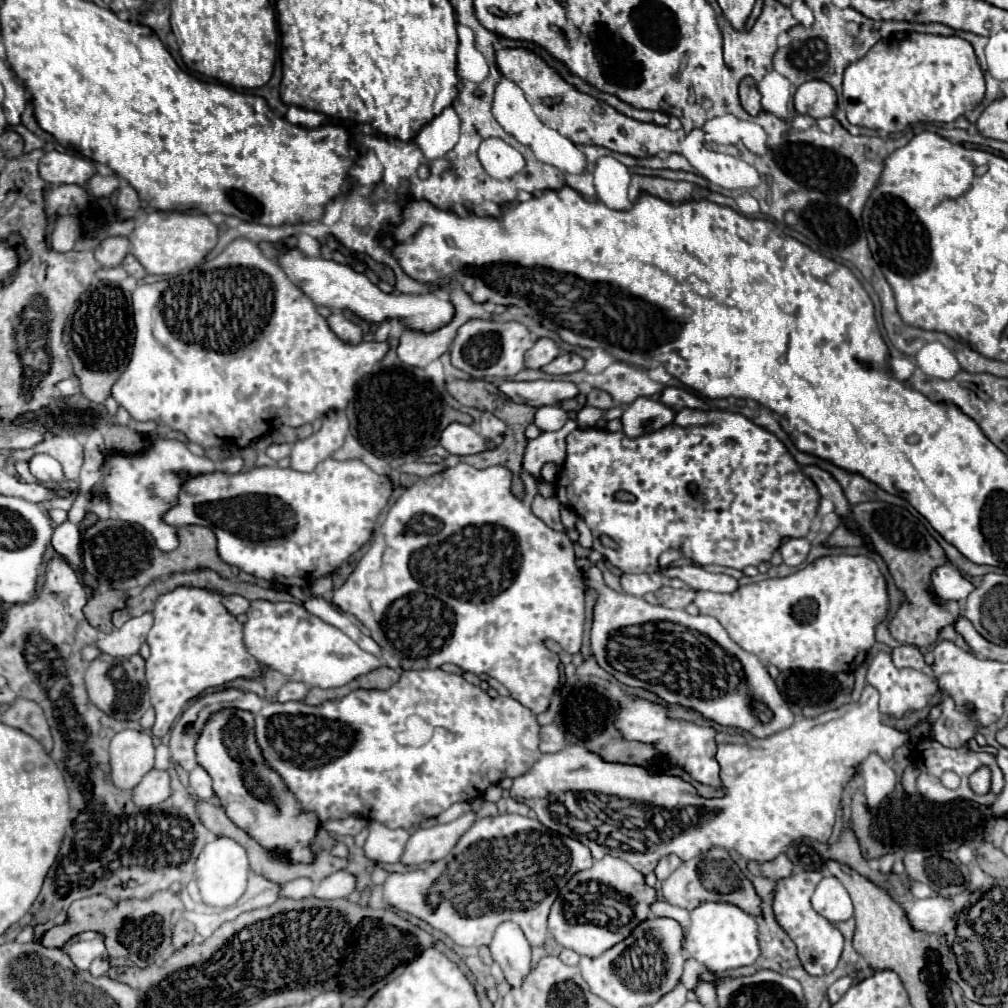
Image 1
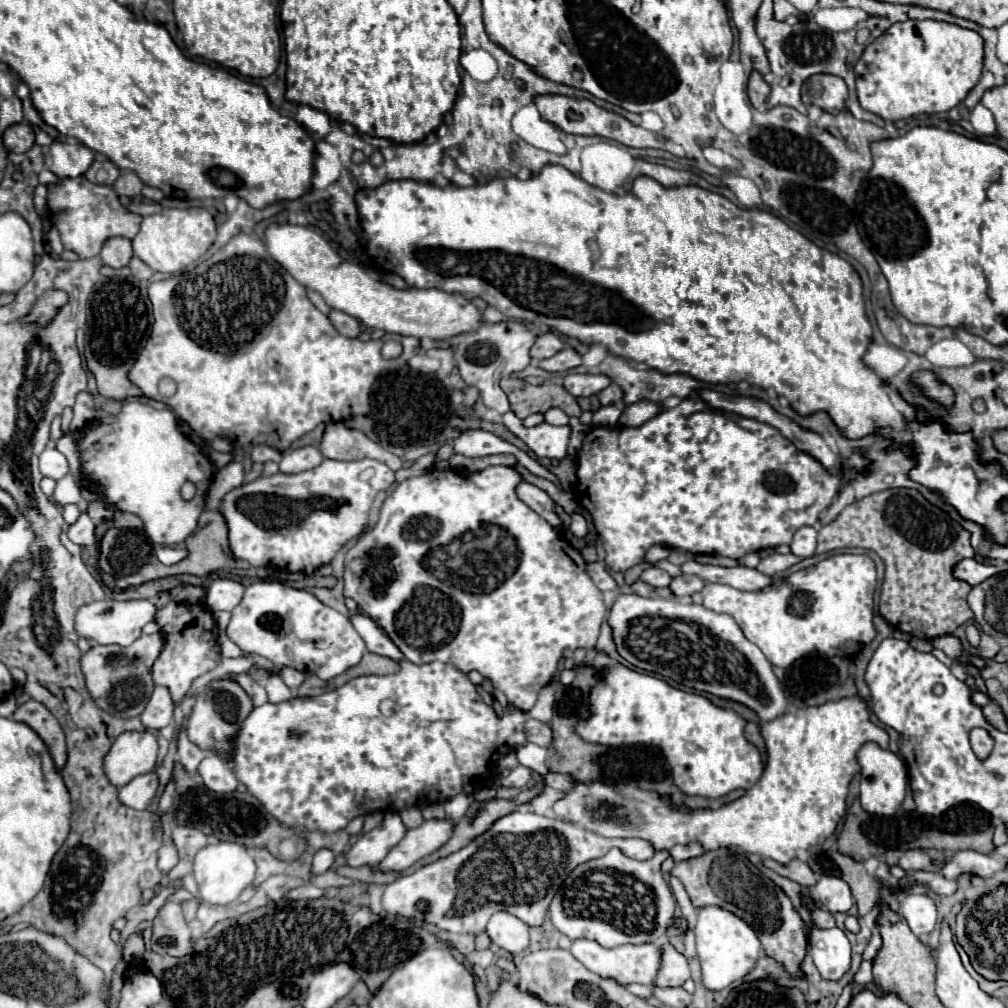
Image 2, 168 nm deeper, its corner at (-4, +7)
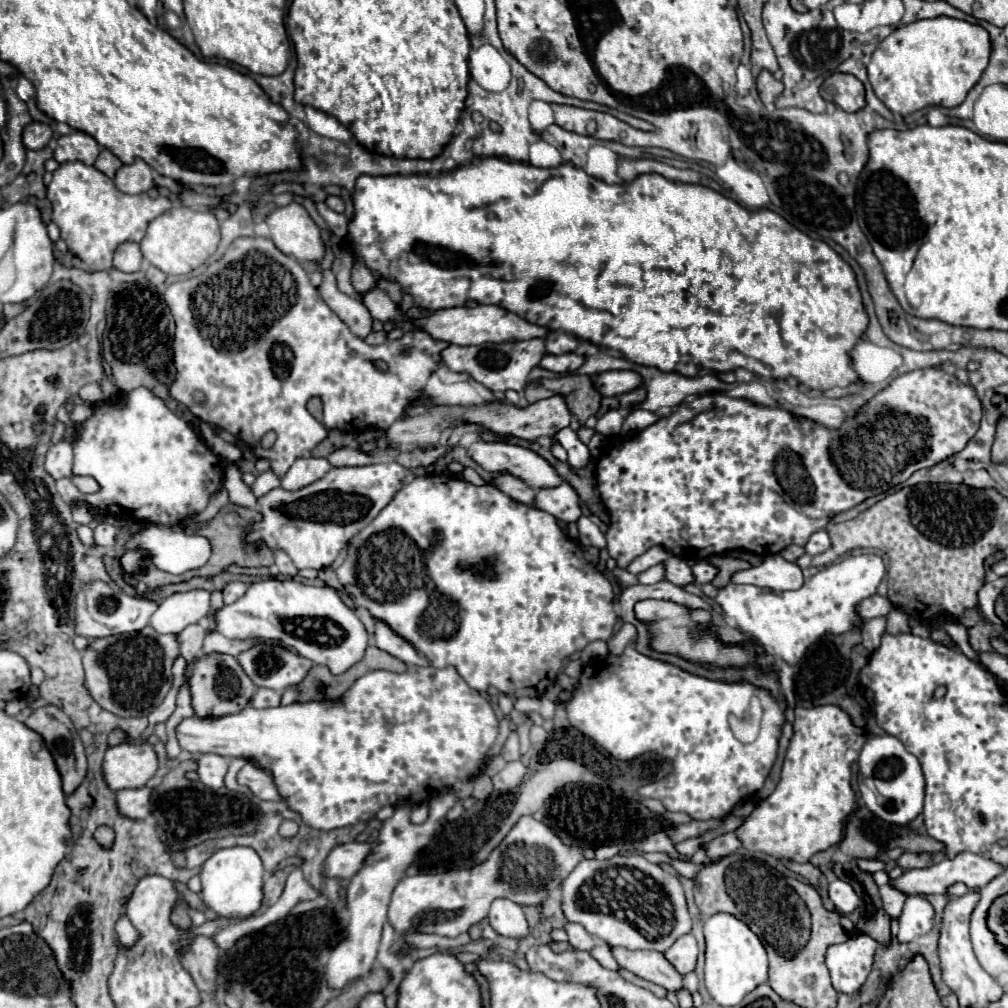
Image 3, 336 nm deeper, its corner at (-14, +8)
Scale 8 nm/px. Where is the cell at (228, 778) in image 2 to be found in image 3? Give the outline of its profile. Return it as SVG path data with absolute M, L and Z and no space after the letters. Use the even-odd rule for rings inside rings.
M254 764L242 766L242 770L238 772L238 784L246 786L260 800L280 800L276 786L272 784L270 772L264 772L262 768L256 768Z

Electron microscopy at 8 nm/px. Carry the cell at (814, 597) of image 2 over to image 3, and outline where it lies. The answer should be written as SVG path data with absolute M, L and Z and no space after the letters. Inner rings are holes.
M876 554L848 556L842 562L830 564L802 588L790 592L764 590L756 594L756 586L728 584L718 590L716 602L724 610L724 618L732 622L740 632L756 638L764 650L780 656L790 666L796 666L806 650L826 634L844 634L864 620L858 616L856 608L864 598L876 594L884 578L884 562Z

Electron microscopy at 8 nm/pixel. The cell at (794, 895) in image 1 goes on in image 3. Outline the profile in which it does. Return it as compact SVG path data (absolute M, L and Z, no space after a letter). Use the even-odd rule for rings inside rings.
M854 932L844 944L832 944L826 952L832 986L838 992L854 994L866 982L872 970L874 950L878 942L866 932Z

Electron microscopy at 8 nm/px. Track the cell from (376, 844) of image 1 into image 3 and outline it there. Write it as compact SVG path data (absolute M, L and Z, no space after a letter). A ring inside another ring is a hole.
M348 842L336 846L326 858L324 872L334 878L352 878L364 866L364 860L372 854L376 844L378 842Z

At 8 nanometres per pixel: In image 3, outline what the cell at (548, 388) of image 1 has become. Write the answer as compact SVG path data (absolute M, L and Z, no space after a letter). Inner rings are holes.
M610 370L592 376L592 384L602 396L620 396L638 388L640 376L636 376L636 372L630 370Z

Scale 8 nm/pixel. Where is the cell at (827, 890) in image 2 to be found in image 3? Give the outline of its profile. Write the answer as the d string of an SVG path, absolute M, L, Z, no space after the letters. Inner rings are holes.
M838 878L832 880L830 886L828 886L828 892L830 892L832 904L836 906L836 910L838 910L840 914L850 914L850 912L854 912L854 910L858 908L858 904L860 904L858 894L856 894L854 888L852 888L848 882L844 882L844 880L838 880Z

